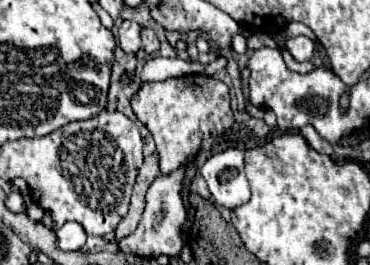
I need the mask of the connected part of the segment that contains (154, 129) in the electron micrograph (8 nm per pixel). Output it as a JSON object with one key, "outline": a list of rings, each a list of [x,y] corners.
{"outline":[[[183,75],[159,83],[143,83],[139,93],[131,99],[131,107],[157,143],[161,175],[169,175],[185,165],[205,143],[218,141],[235,123],[229,105],[229,87],[209,75]]]}

